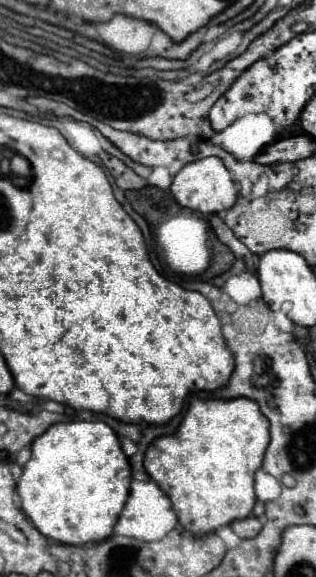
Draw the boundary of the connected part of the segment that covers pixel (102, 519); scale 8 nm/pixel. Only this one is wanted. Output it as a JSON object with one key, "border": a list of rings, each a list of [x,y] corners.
{"border":[[[75,419],[58,423],[42,433],[32,443],[32,457],[22,467],[22,475],[16,483],[16,491],[22,501],[24,515],[34,527],[48,539],[64,545],[100,543],[110,537],[112,527],[126,503],[130,487],[130,463],[122,453],[118,435],[100,420],[80,421]]]}

